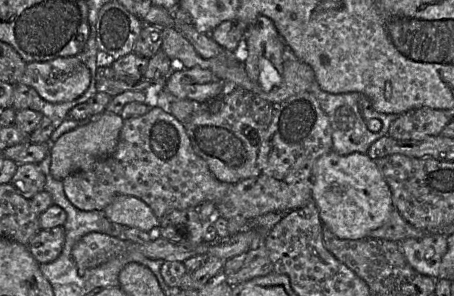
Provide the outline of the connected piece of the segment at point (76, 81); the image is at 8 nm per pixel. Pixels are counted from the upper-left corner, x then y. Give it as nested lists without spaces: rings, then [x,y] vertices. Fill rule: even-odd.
[[[79,57],[27,63],[21,84],[34,88],[51,103],[70,102],[88,89],[91,73]]]

